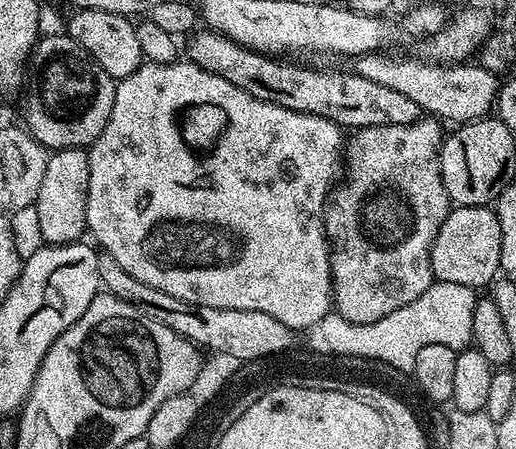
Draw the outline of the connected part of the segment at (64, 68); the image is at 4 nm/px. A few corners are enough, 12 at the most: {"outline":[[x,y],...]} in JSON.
{"outline":[[65,32],[39,37],[25,129],[47,151],[93,146],[116,80]]}

